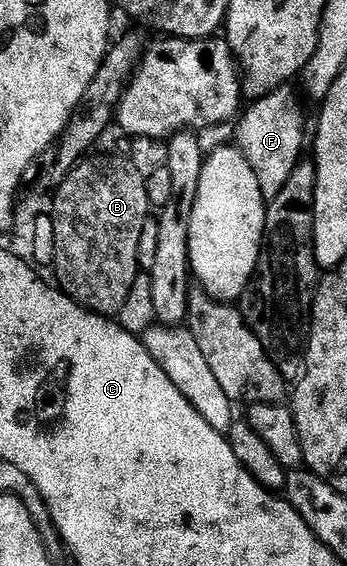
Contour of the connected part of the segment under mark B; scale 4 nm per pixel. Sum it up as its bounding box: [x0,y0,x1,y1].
[52,155,152,317]

